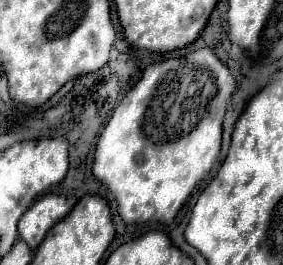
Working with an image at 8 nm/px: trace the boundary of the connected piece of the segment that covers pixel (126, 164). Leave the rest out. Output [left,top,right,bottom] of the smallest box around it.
[93,49,235,223]

